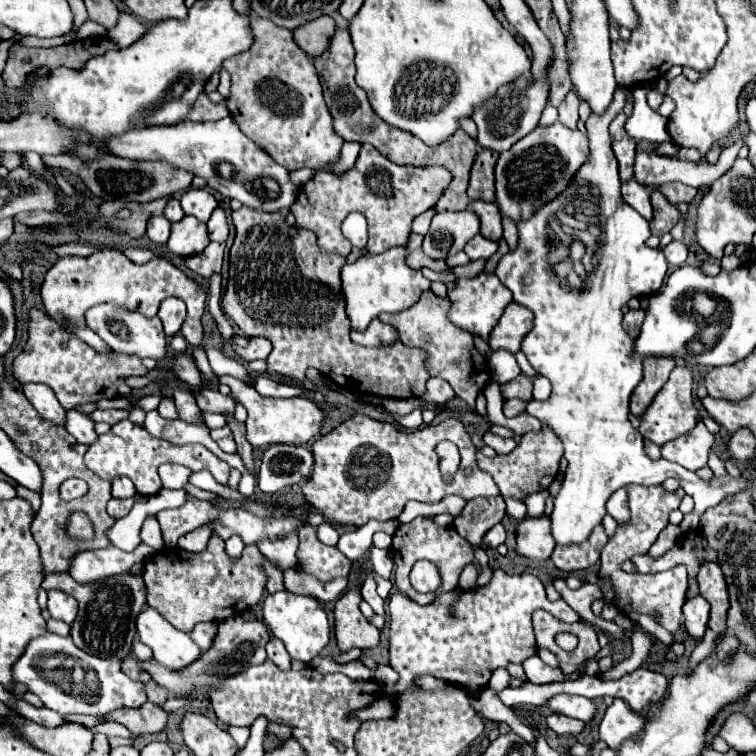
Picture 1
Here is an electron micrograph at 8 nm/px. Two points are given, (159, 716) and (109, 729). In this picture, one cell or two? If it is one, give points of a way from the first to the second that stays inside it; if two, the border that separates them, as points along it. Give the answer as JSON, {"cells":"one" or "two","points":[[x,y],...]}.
{"cells":"two","points":[[103,722],[122,724],[131,734],[137,737]]}

